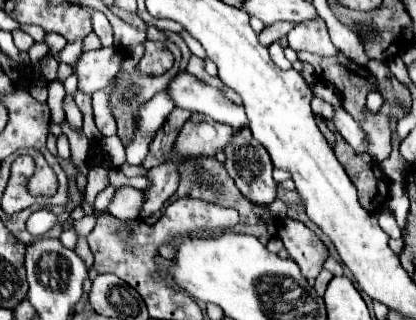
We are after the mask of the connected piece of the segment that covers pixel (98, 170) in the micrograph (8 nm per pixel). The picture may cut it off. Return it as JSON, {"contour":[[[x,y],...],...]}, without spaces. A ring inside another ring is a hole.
{"contour":[[[93,166],[87,176],[87,188],[85,188],[85,200],[91,206],[95,196],[103,190],[103,184],[107,184],[107,168],[105,166]]]}

